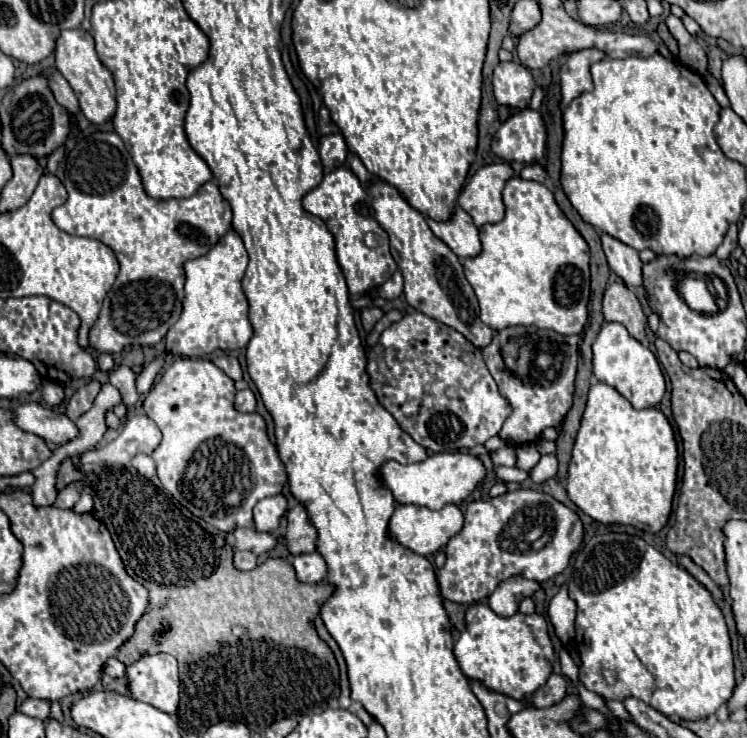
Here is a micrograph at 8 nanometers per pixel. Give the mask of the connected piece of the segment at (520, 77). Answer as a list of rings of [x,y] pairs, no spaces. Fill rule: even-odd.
[[[500,62],[494,68],[492,88],[498,104],[510,108],[526,108],[536,88],[530,70],[516,62]]]

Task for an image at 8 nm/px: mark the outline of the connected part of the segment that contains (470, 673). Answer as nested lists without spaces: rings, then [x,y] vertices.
[[[484,602],[466,610],[466,628],[454,644],[456,660],[468,678],[480,680],[490,690],[516,700],[534,694],[553,672],[556,653],[548,636],[548,622],[540,614],[520,614],[502,618]]]

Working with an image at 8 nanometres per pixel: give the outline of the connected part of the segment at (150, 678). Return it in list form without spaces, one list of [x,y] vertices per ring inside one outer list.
[[[142,656],[136,664],[128,666],[126,676],[130,682],[130,692],[136,700],[142,700],[166,714],[176,714],[180,676],[174,656]]]

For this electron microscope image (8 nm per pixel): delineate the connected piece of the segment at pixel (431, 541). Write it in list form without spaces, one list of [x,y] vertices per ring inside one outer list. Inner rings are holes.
[[[410,504],[410,506],[398,506],[394,510],[394,514],[390,516],[390,522],[388,522],[388,536],[392,540],[396,540],[400,546],[412,550],[414,554],[430,556],[430,554],[436,554],[440,548],[444,548],[448,544],[448,540],[452,536],[456,536],[456,532],[460,532],[462,526],[464,526],[464,514],[454,504],[446,504],[440,510],[430,510],[426,506]]]

